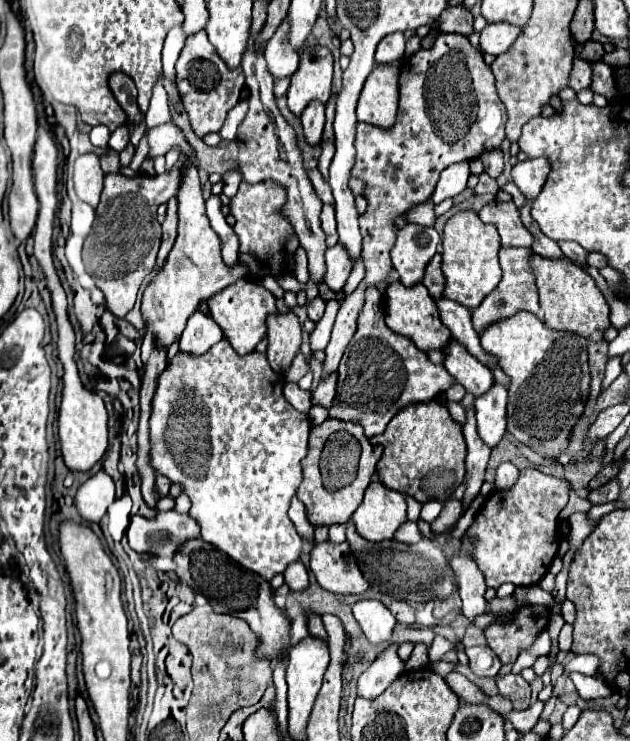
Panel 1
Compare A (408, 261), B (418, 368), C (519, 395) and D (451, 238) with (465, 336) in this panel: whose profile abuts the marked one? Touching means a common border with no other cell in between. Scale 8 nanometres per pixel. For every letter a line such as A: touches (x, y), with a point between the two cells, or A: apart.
A: apart
B: apart
C: touches (487, 352)
D: touches (457, 302)

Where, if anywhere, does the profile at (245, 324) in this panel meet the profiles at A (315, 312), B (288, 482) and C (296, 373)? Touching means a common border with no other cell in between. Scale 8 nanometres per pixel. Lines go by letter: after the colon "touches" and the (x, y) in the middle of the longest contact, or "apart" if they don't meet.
A: apart
B: touches (234, 349)
C: apart

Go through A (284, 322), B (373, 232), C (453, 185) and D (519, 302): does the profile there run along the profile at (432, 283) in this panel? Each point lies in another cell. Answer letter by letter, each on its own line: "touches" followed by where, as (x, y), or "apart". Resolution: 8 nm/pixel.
A: apart
B: apart
C: apart
D: apart

